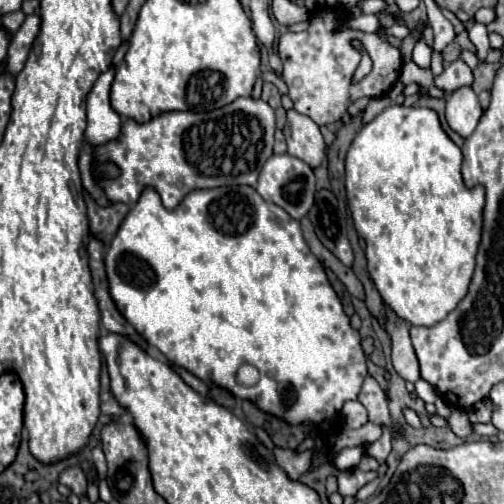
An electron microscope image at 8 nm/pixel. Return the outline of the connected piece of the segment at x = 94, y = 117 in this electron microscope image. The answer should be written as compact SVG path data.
M109 69L105 75L99 75L91 91L87 93L87 127L83 139L91 149L105 145L107 141L119 139L121 135L121 117L113 111L109 103L109 89L113 83L115 71Z

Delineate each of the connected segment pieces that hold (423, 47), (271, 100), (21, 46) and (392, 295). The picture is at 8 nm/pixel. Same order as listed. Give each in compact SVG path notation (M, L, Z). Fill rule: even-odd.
M419 39L417 41L417 47L413 51L413 61L419 65L419 67L429 67L431 65L431 49L427 47L425 39Z
M263 83L261 99L273 107L273 111L277 115L277 127L283 129L283 125L285 125L285 109L281 107L281 93L277 91L277 87L273 83Z
M27 15L23 25L19 27L19 31L13 35L11 45L9 45L9 53L7 53L7 67L5 67L5 71L9 75L17 75L23 69L25 59L29 55L29 47L33 43L33 39L37 37L39 23L41 23L39 15Z
M391 105L365 123L345 155L345 189L357 233L365 239L369 275L381 297L411 325L431 327L445 319L465 297L481 239L485 189L465 187L461 177L463 151L443 131L439 115L427 107Z

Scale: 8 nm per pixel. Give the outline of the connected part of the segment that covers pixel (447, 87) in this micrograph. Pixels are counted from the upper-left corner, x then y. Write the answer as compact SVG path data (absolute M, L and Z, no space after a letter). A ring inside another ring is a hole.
M457 59L449 65L445 65L445 71L433 79L433 85L447 93L463 87L463 85L471 85L473 83L473 71L469 69L469 65L463 59Z

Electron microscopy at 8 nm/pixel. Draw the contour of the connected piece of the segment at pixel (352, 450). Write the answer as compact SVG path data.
M347 447L347 449L343 449L343 451L335 457L333 465L335 465L337 469L341 469L341 471L349 471L349 469L353 469L353 467L359 465L359 461L361 461L363 455L365 455L365 447Z

